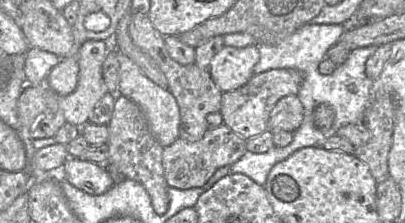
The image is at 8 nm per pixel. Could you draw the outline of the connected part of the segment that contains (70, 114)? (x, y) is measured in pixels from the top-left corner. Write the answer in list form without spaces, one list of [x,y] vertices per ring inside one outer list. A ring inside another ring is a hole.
[[[102,40],[84,42],[78,52],[79,77],[75,90],[69,95],[58,96],[58,103],[67,123],[82,127],[107,88],[102,77],[102,64],[111,44]]]

